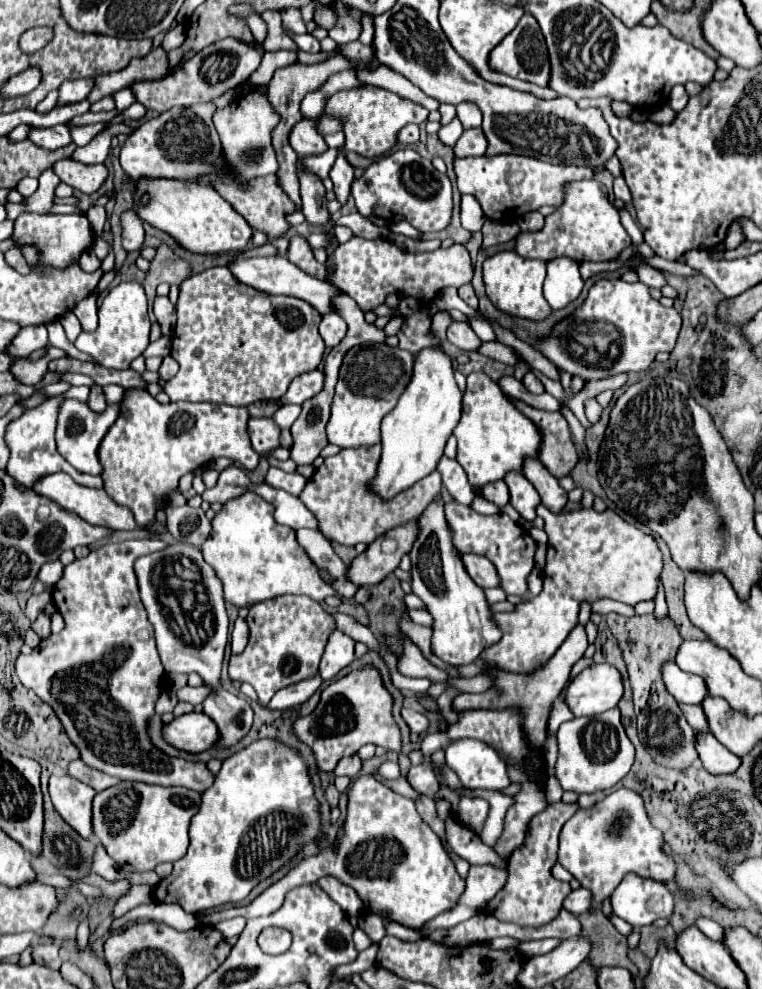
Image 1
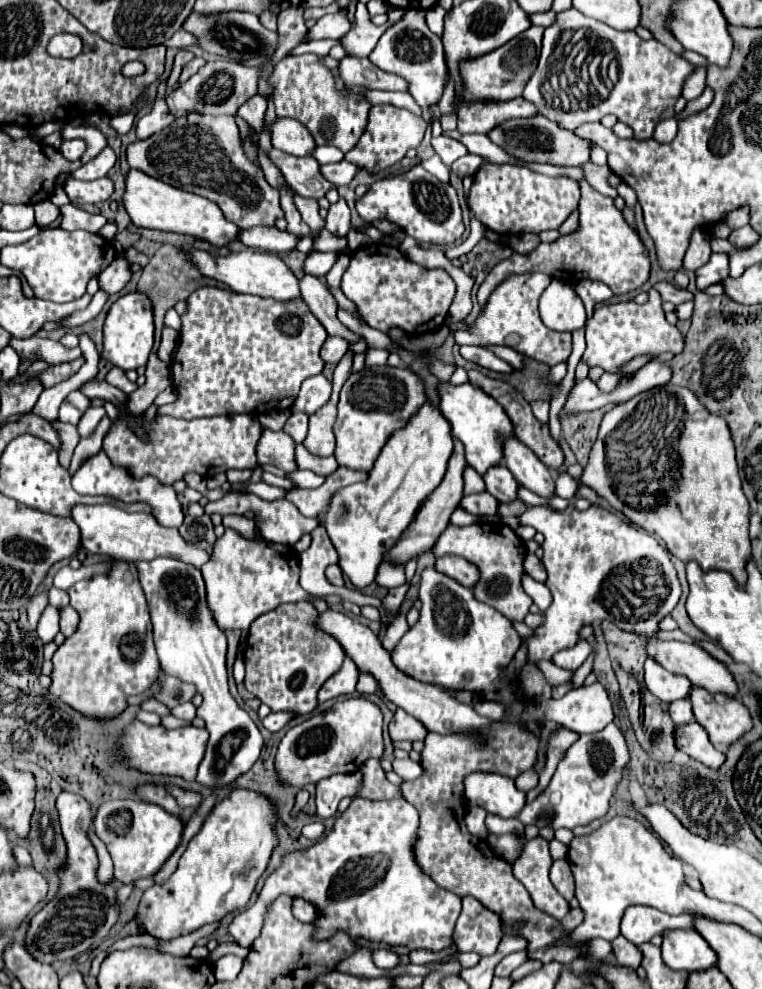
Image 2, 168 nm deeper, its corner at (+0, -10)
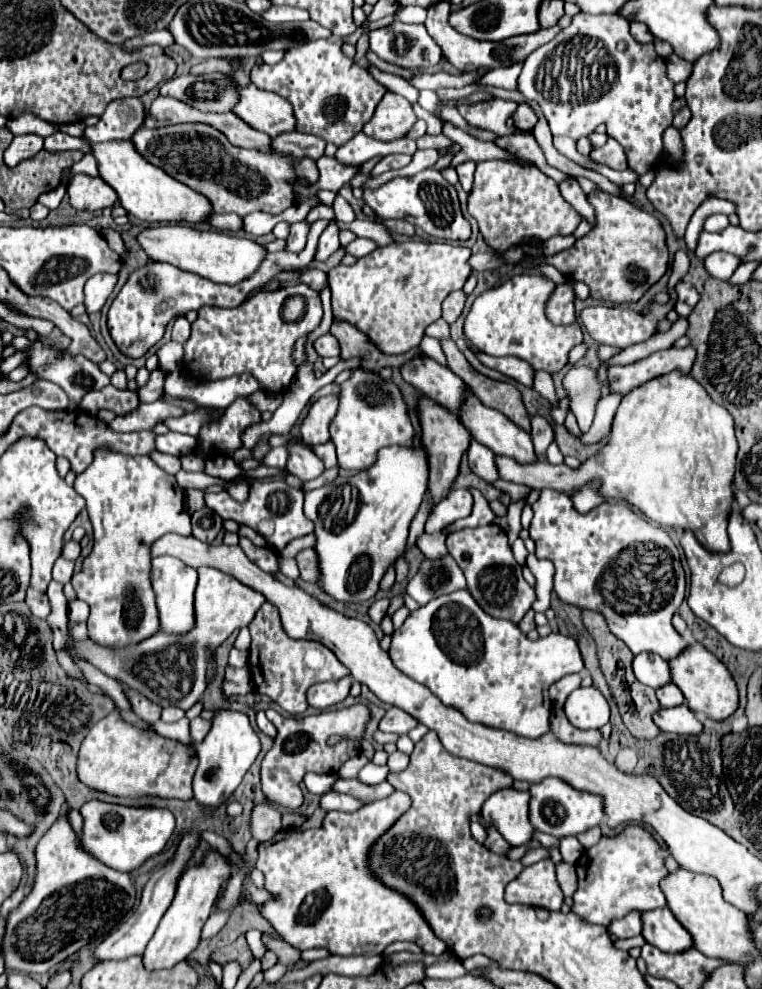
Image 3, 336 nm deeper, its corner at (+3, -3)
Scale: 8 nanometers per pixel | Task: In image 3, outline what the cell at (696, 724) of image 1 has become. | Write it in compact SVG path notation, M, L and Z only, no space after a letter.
M667 683L665 687L657 689L657 699L661 707L677 707L685 701L683 693L679 691L679 687L675 683Z

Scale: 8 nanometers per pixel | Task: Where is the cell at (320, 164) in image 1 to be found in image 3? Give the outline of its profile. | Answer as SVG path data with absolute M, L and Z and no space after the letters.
M359 131L353 139L349 139L345 145L339 147L337 159L345 165L363 165L365 161L373 159L375 155L391 155L391 153L415 153L415 141L409 137L401 137L395 141L377 141Z

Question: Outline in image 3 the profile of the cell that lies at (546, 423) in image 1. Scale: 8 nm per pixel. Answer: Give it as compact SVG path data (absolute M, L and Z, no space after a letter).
M441 339L441 347L443 347L443 353L447 355L447 367L463 379L463 383L491 409L497 409L501 411L505 417L509 417L515 425L519 425L521 429L529 431L531 425L529 425L529 415L523 407L523 401L521 401L521 395L519 391L509 385L509 383L499 383L499 381L493 381L481 373L477 373L469 363L467 359L463 357L463 353L455 347L455 341L451 339Z

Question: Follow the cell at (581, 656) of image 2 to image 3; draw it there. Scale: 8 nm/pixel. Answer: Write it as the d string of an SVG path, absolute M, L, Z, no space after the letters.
M455 591L433 599L425 607L413 611L403 627L393 633L389 657L397 669L411 679L427 685L445 705L461 711L469 721L493 729L505 729L527 739L539 739L551 731L551 699L549 687L569 673L583 669L583 659L573 637L551 633L549 637L529 641L527 635L511 621L491 619L471 597L469 591Z

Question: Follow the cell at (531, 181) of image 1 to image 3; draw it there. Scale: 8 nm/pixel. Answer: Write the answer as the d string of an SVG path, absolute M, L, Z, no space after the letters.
M507 161L477 163L473 191L469 193L469 215L479 223L485 243L505 253L525 241L547 241L555 235L573 235L581 223L581 215L561 197L557 183L533 165L517 165Z

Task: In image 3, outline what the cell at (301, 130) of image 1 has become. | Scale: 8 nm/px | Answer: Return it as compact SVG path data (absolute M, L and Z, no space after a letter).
M249 83L247 87L239 87L237 85L237 93L239 93L239 101L235 103L233 107L233 113L243 119L247 125L251 125L253 129L257 131L263 131L267 133L269 137L275 137L283 131L295 131L295 117L293 117L293 109L291 105L279 97L277 93L273 91L263 91L259 87L255 87L253 83Z

